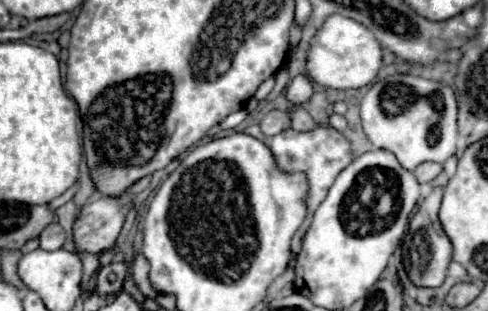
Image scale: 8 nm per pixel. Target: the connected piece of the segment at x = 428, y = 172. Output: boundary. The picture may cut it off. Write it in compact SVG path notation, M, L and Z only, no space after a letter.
M422 163L418 165L418 169L414 169L414 175L418 177L420 183L430 183L440 171L442 171L440 163Z

